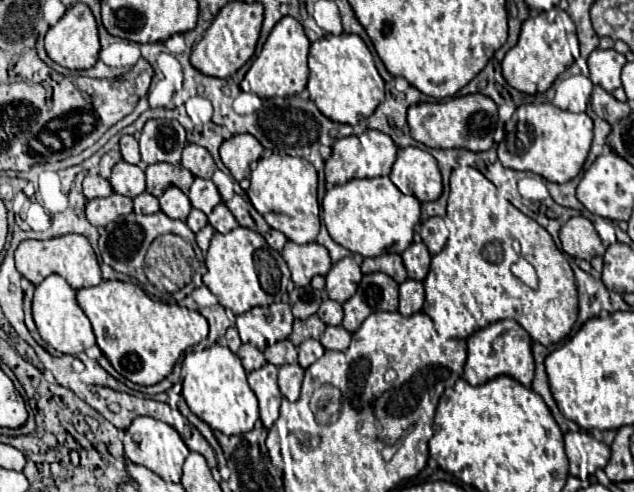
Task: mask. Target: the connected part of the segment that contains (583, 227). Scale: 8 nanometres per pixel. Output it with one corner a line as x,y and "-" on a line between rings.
582,215
572,217
570,221
566,221
566,225
562,225
560,241
562,241
564,253
568,253
574,259
590,261
592,257
604,255
606,251
592,221

